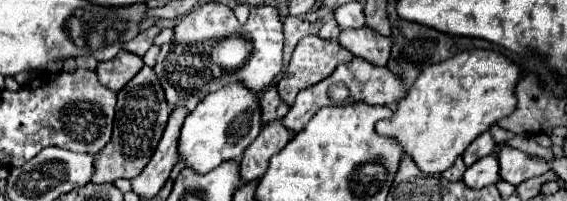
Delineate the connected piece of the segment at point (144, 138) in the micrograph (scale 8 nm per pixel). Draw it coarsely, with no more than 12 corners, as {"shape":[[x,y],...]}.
{"shape":[[153,67],[117,95],[93,183],[145,169],[169,119]]}

